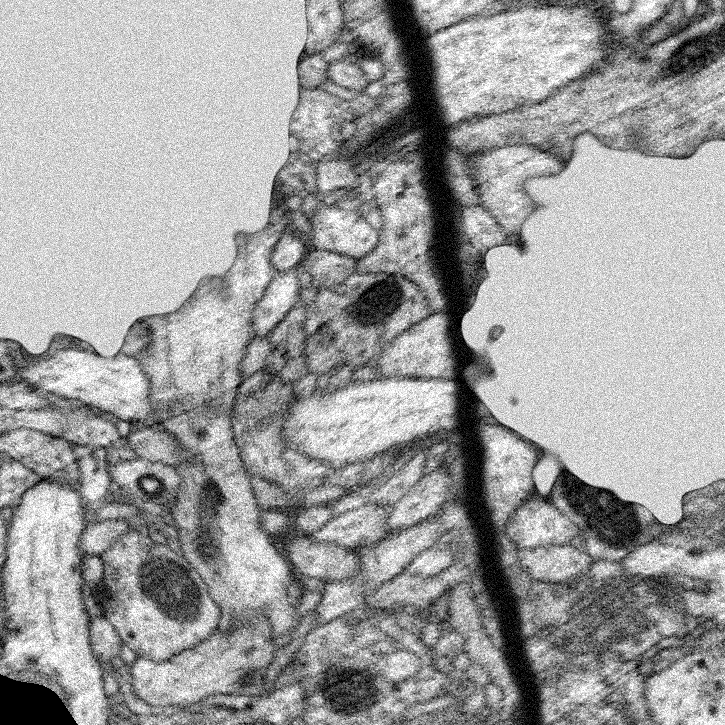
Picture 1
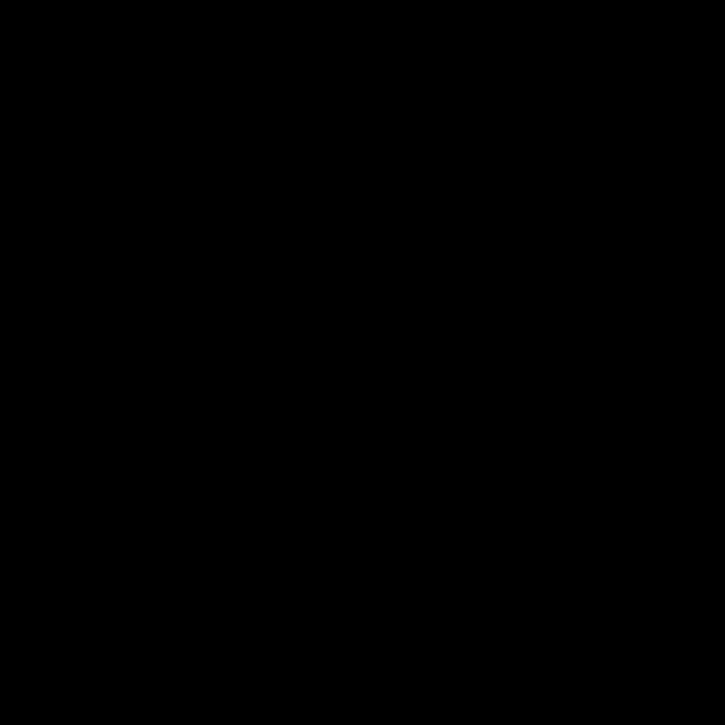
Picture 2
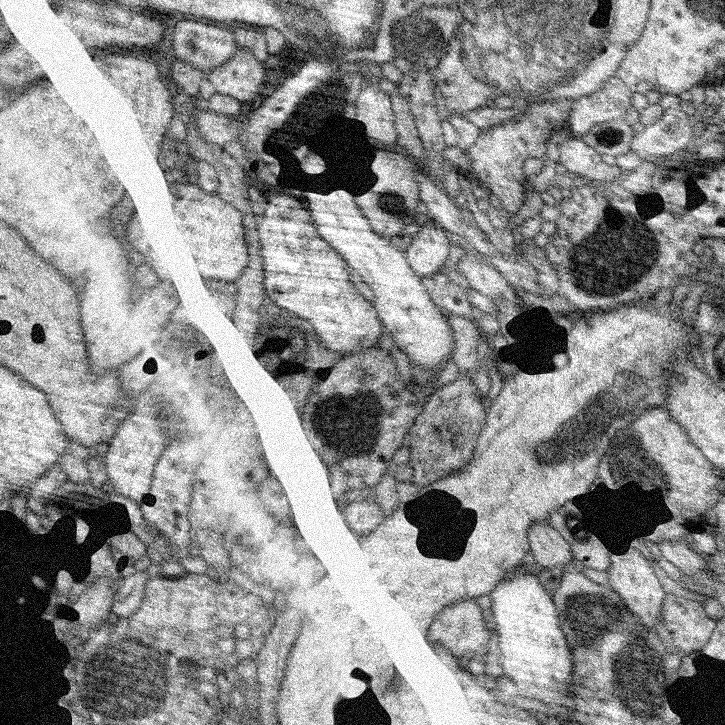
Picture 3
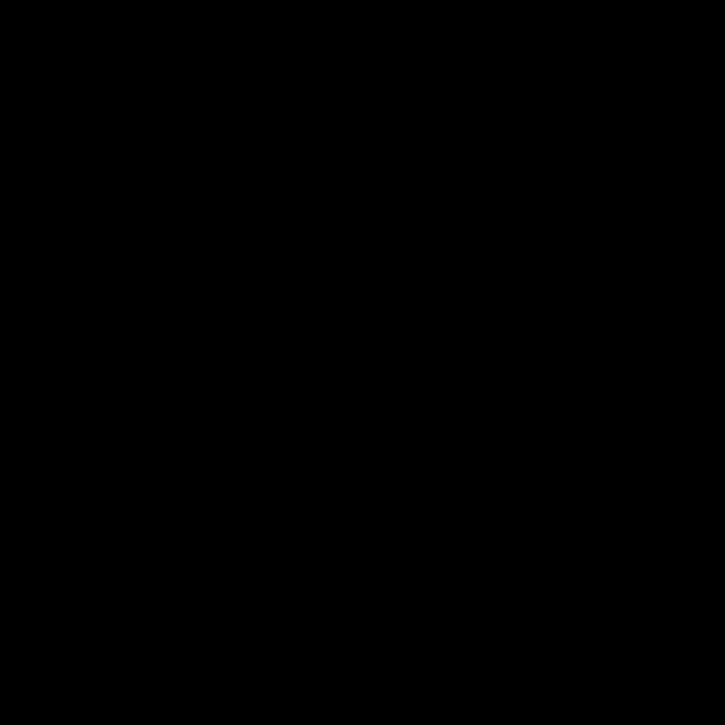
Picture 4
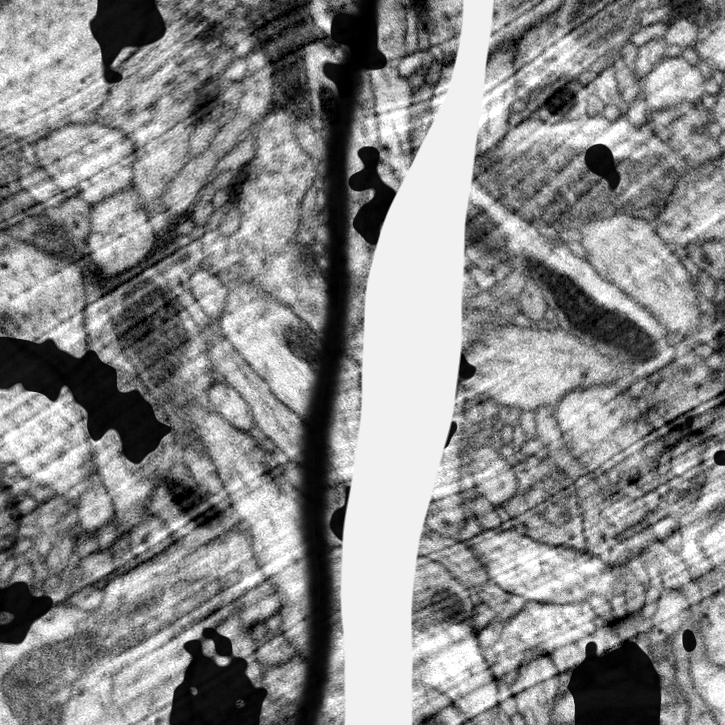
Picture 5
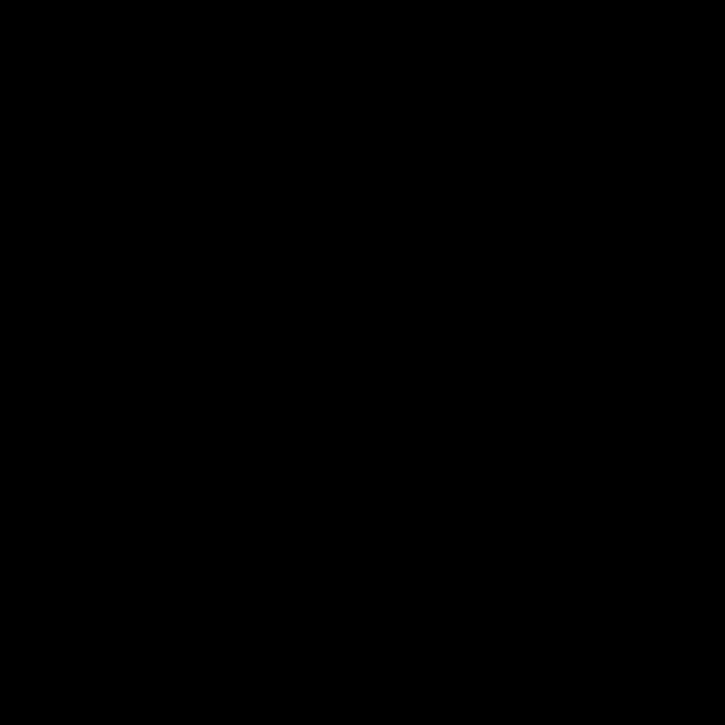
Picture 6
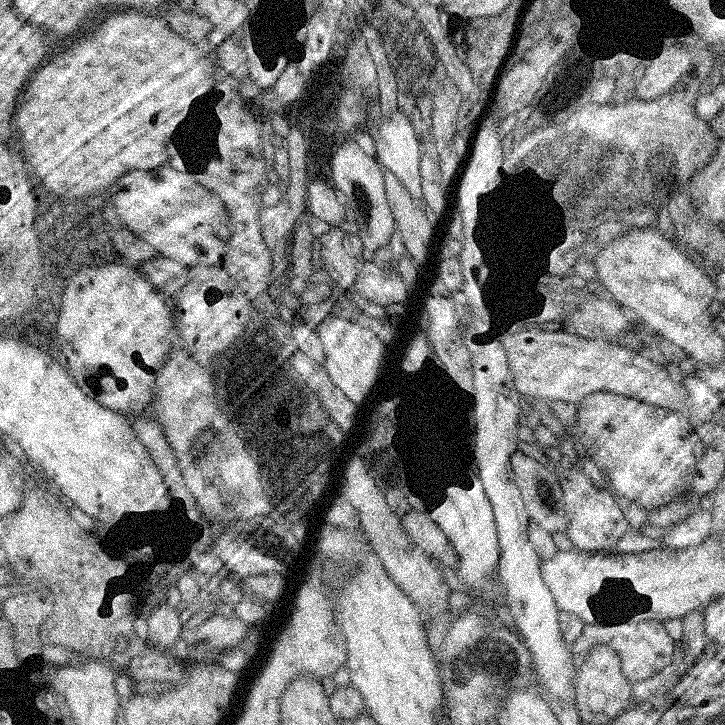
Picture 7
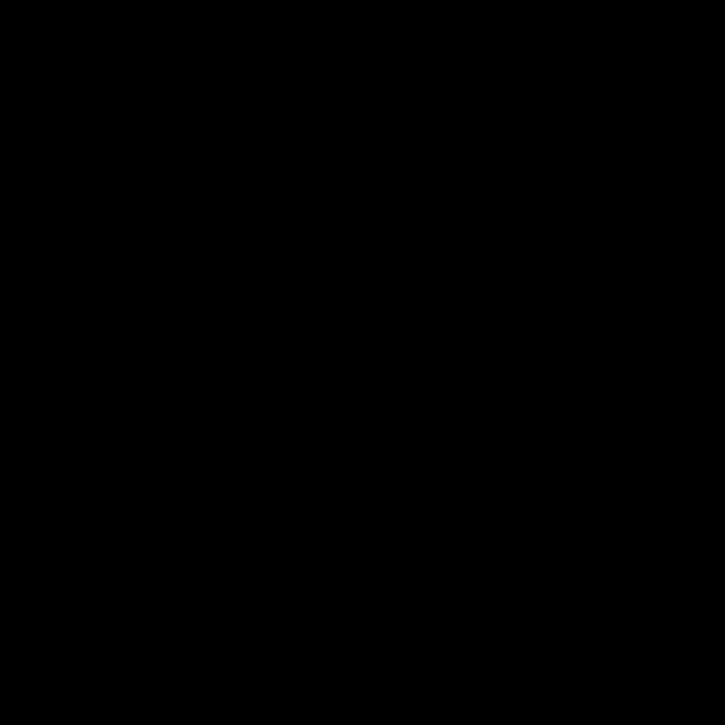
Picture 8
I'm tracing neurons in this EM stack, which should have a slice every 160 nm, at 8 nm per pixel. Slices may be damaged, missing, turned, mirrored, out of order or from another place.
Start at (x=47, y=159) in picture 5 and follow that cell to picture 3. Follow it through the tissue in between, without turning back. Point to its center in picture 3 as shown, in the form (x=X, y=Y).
(x=210, y=235)

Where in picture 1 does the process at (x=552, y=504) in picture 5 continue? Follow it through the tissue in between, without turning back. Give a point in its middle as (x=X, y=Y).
(x=95, y=539)

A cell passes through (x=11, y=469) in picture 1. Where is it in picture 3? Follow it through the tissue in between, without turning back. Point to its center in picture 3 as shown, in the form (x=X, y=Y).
(x=686, y=619)

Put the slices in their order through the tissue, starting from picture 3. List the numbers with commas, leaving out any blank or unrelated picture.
3, 1, 7, 5

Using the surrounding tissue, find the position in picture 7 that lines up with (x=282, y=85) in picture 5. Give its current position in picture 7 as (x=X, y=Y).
(x=315, y=175)

